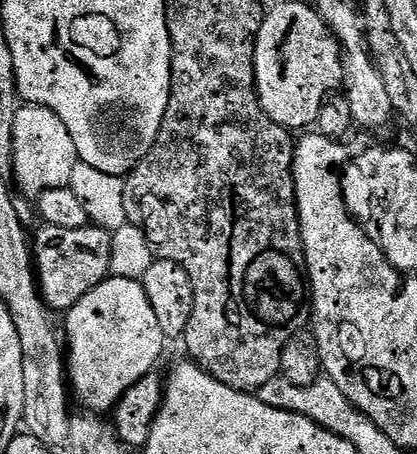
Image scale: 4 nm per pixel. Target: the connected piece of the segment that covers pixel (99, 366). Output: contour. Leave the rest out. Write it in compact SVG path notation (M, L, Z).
M113 277L112 279L106 279L101 282L100 285L96 285L91 292L87 295L83 295L83 299L79 299L79 303L75 303L73 309L68 310L64 314L65 317L65 333L63 329L63 337L69 340L69 347L67 343L67 381L71 386L71 393L78 397L82 401L84 408L91 413L98 415L105 415L110 412L120 401L121 396L131 388L135 383L139 383L139 379L150 376L154 372L153 369L157 365L157 356L161 353L161 344L163 344L163 338L161 336L161 328L159 323L155 319L155 315L151 311L151 303L147 299L145 289L141 286L140 280L130 279L128 277Z

